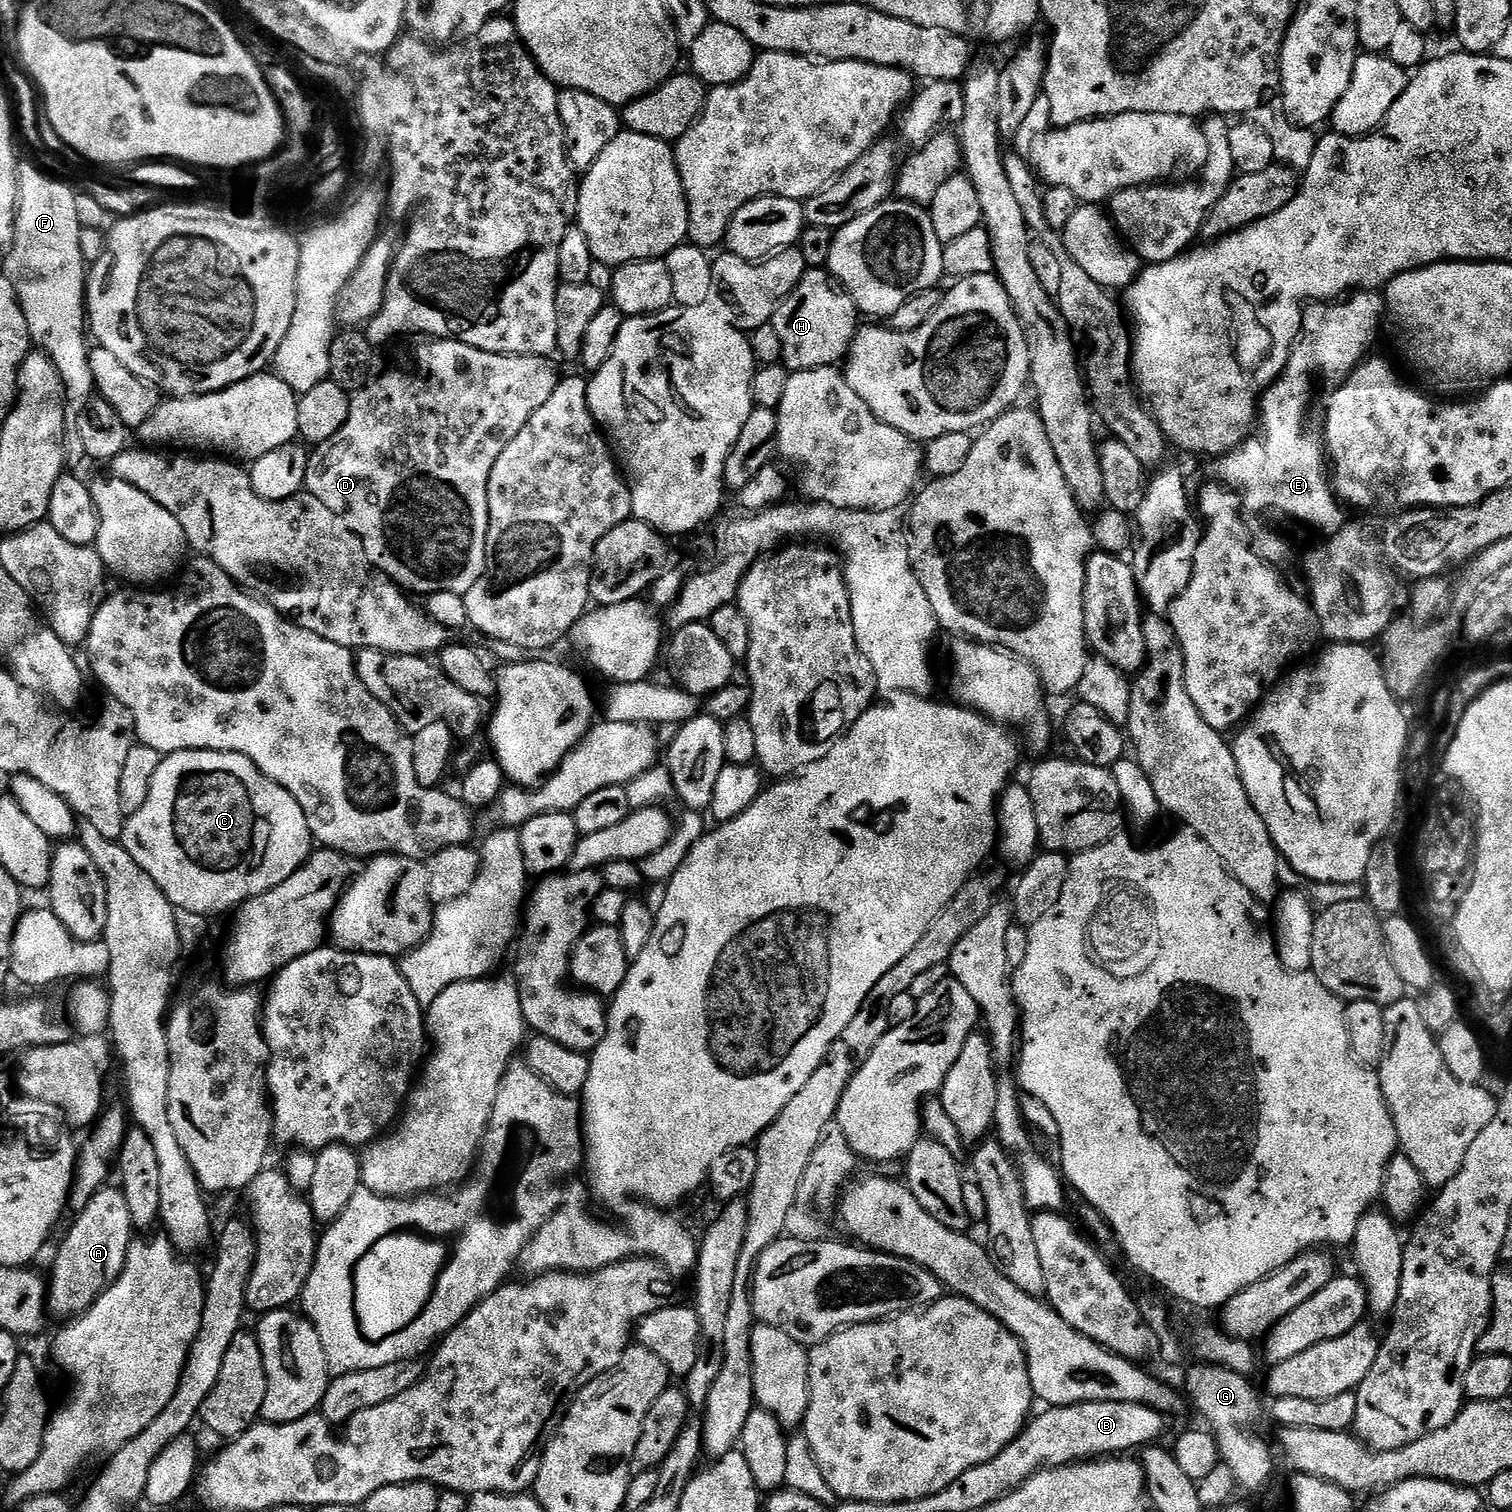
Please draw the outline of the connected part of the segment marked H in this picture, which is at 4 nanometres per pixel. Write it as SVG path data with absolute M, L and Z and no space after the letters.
M805 271L800 285L780 301L772 316L770 328L776 331L776 340L780 343L779 359L789 373L839 365L847 357L848 348L857 334L858 309L855 302L839 287L831 288L828 280L827 271Z

